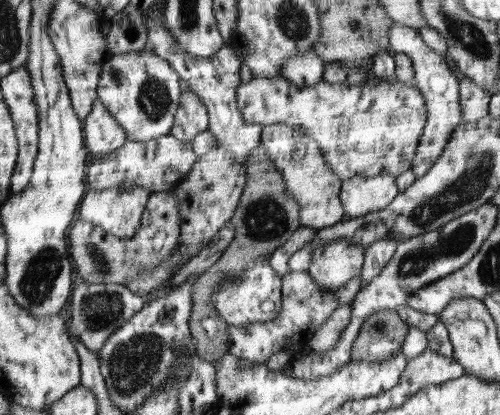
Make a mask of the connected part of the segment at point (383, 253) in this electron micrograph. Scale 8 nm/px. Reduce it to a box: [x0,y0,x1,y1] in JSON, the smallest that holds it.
[360,238,398,288]

